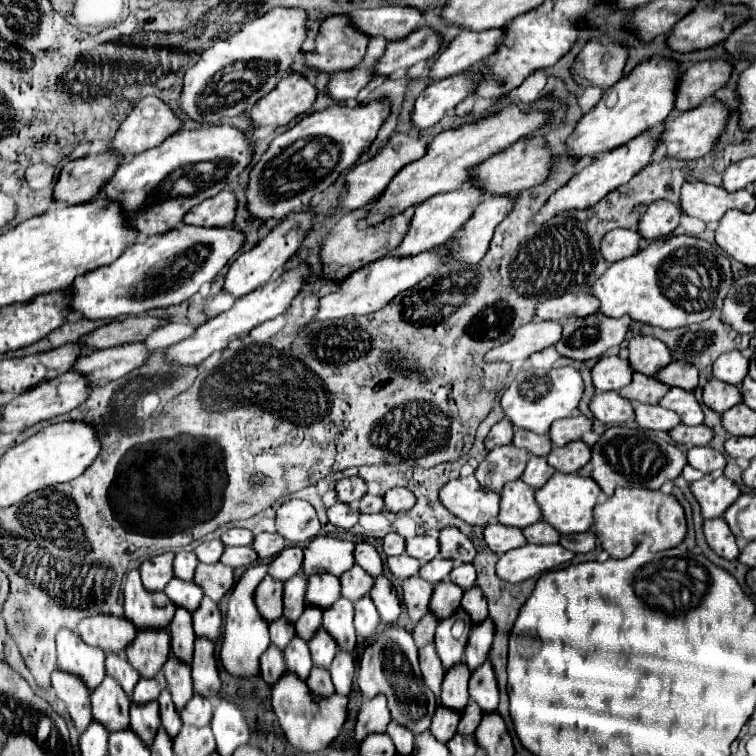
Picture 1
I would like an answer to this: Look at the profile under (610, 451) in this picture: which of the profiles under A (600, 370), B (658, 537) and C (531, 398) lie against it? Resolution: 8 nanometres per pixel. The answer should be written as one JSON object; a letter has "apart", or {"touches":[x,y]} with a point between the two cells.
{"A":"apart","B":{"touches":[632,486]},"C":"apart"}

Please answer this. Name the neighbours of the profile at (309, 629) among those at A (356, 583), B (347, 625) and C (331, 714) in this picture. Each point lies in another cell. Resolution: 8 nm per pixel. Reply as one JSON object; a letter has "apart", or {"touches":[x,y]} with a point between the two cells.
{"A":"apart","B":{"touches":[321,618]},"C":"apart"}

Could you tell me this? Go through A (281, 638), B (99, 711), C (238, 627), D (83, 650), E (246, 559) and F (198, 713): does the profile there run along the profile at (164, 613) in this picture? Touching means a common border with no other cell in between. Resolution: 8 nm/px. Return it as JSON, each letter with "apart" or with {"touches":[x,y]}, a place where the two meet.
{"A":"apart","B":"apart","C":"apart","D":"apart","E":"apart","F":"apart"}

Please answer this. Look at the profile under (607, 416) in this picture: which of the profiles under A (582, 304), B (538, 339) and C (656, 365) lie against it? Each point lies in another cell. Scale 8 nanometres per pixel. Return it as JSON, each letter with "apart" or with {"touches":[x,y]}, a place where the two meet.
{"A":"apart","B":"apart","C":"apart"}

